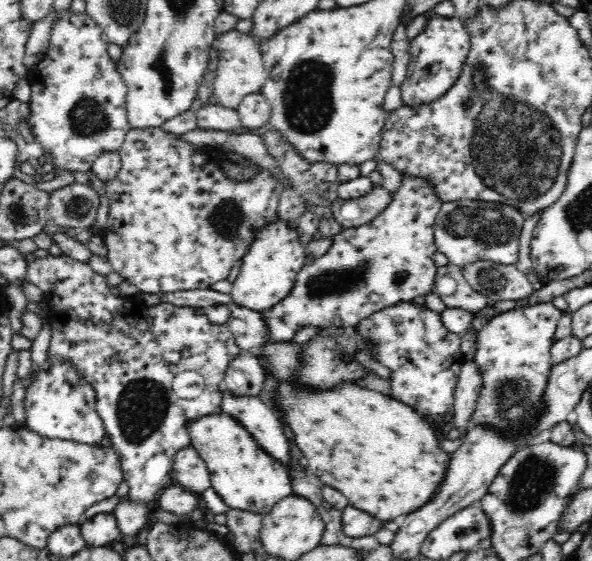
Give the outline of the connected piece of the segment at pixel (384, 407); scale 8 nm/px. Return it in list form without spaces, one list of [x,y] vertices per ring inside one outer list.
[[[294,340],[268,342],[261,346],[257,358],[265,376],[276,380],[273,397],[267,403],[277,413],[283,426],[290,428],[291,442],[308,462],[307,471],[325,486],[340,491],[354,508],[381,521],[390,521],[400,514],[407,515],[426,504],[443,481],[450,454],[438,449],[439,439],[428,427],[425,416],[416,414],[412,407],[389,395],[359,387],[354,381],[342,381],[327,389],[312,389],[302,385],[299,372],[305,366],[302,350],[302,343]]]

